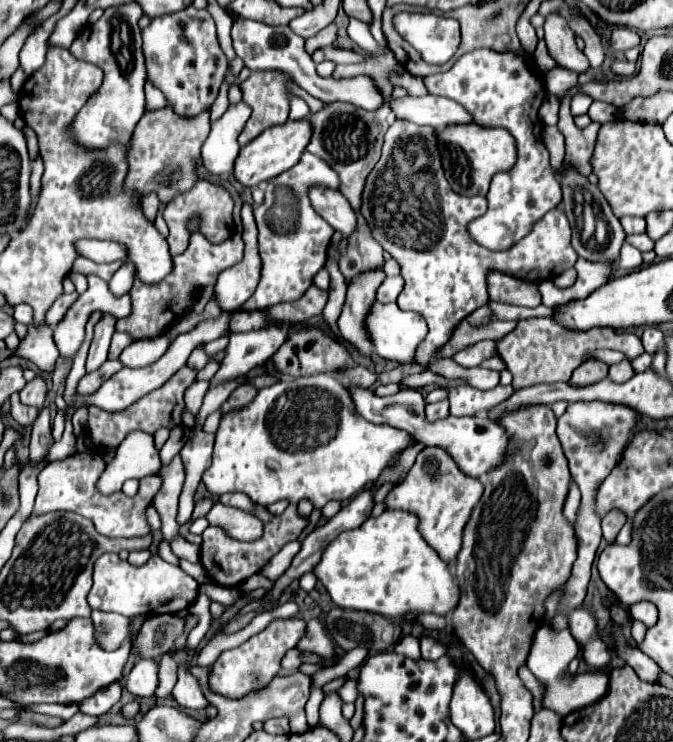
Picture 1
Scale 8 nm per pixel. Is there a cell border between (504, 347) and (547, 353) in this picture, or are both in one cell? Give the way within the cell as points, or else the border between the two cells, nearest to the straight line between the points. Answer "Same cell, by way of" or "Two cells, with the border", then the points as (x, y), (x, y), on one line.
Same cell, by way of (514, 359), (527, 357)

